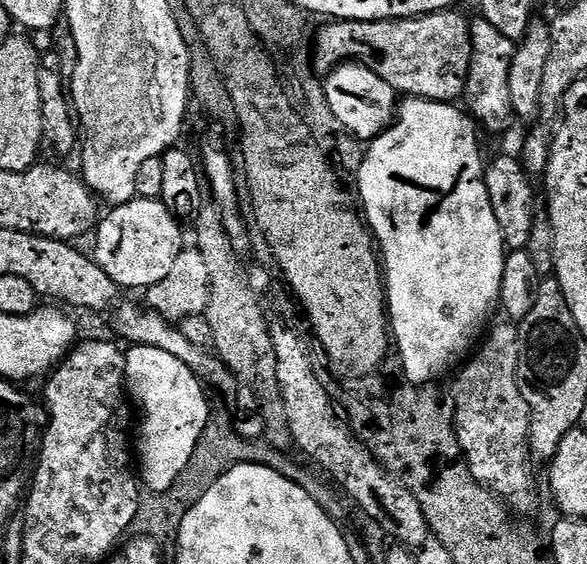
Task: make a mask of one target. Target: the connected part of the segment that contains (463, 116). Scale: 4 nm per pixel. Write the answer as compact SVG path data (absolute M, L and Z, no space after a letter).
M405 97L399 103L396 117L388 129L371 139L363 151L363 158L354 174L354 179L360 185L360 198L364 201L362 214L378 243L382 255L382 277L386 283L386 305L389 314L396 314L396 332L398 352L404 365L404 371L410 381L417 384L432 384L435 378L443 376L447 370L455 371L458 364L469 357L468 349L476 337L479 339L489 325L488 317L492 309L497 309L502 288L502 268L506 247L502 240L502 232L498 228L498 220L494 220L494 208L490 208L490 196L484 183L484 167L486 158L480 155L480 146L476 143L475 121L459 105L450 102L431 102L429 98Z

